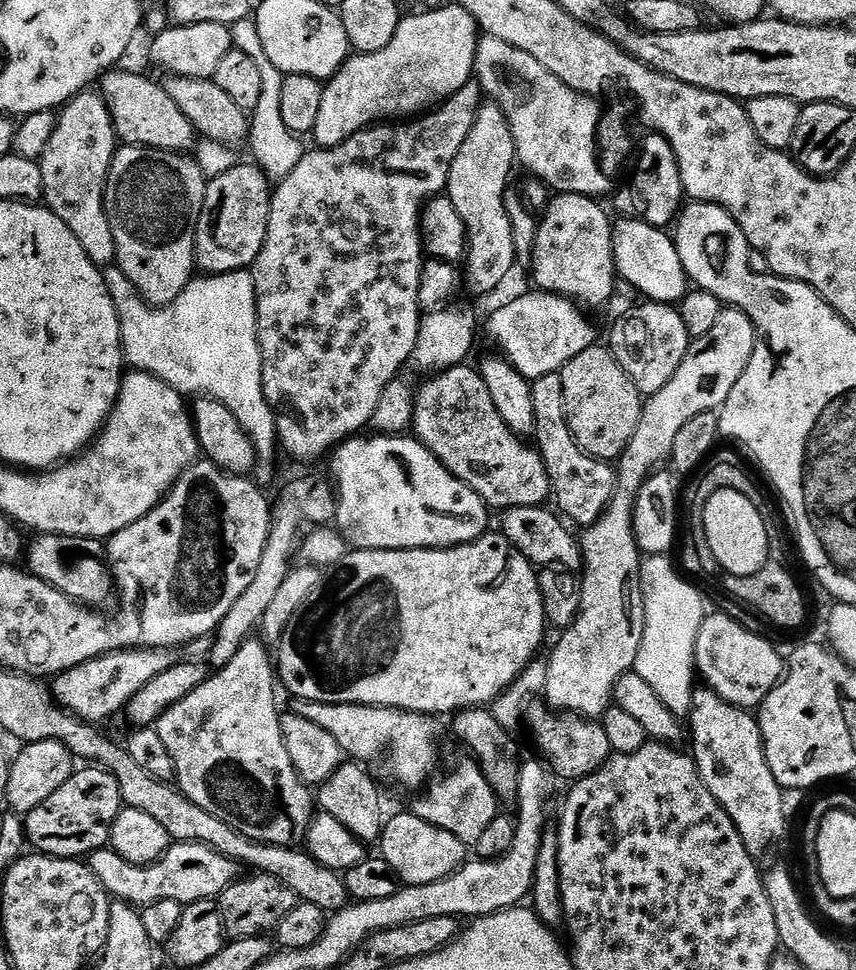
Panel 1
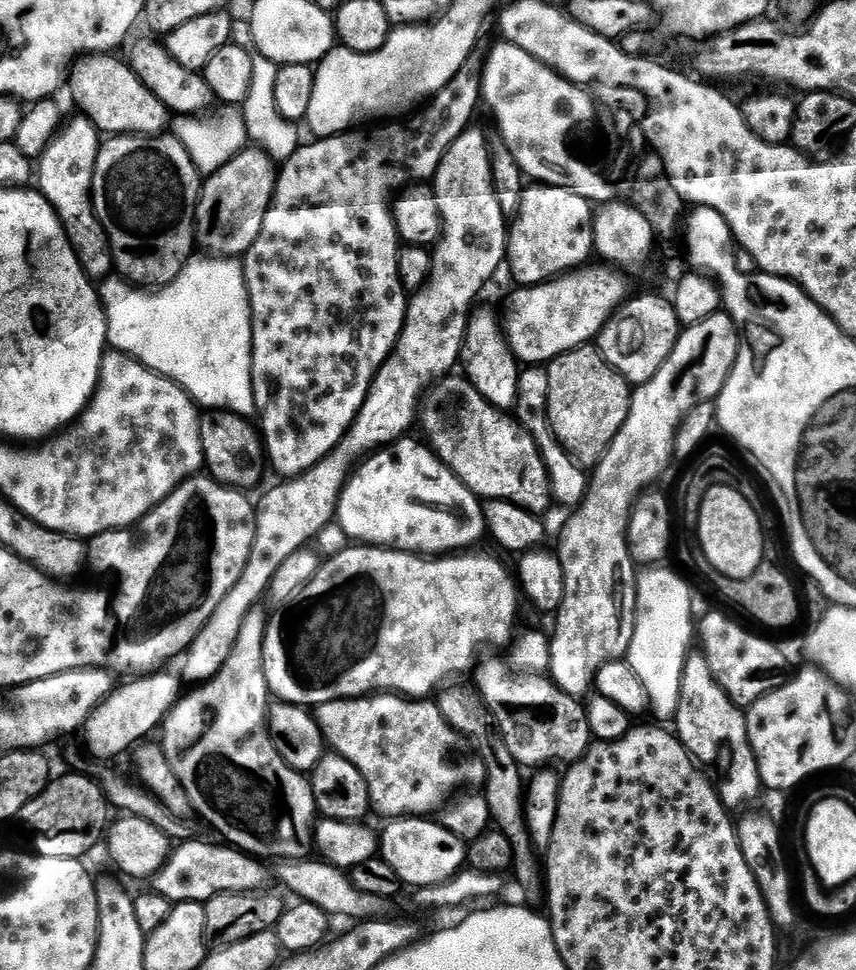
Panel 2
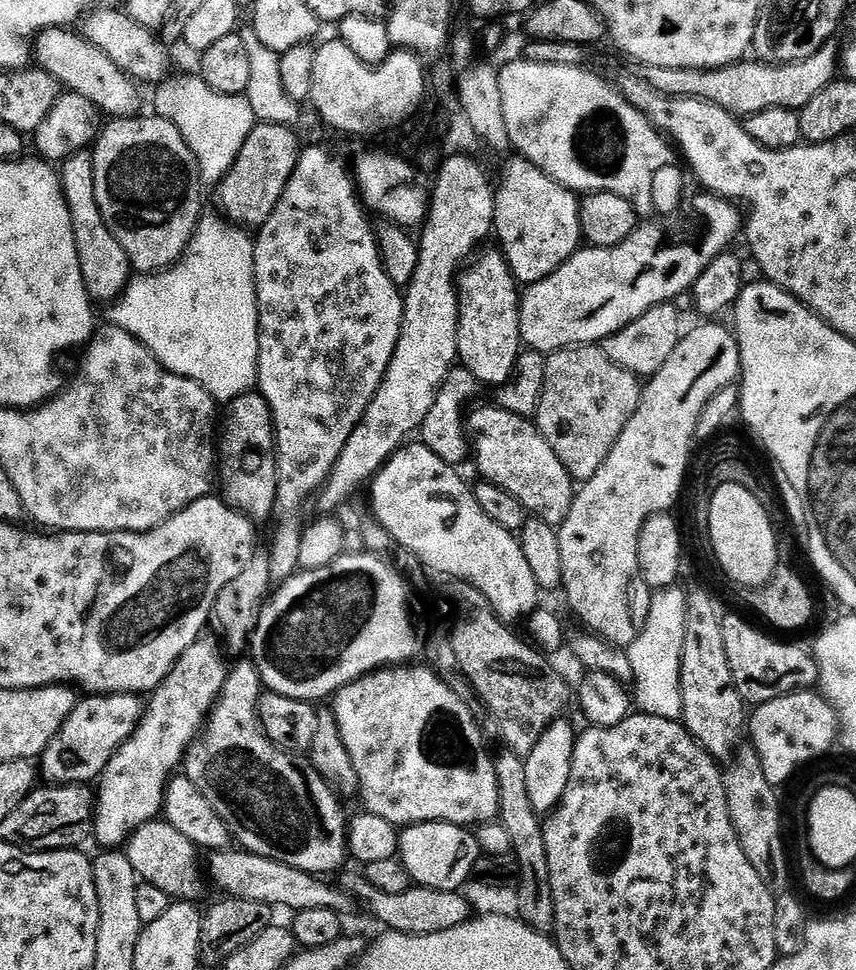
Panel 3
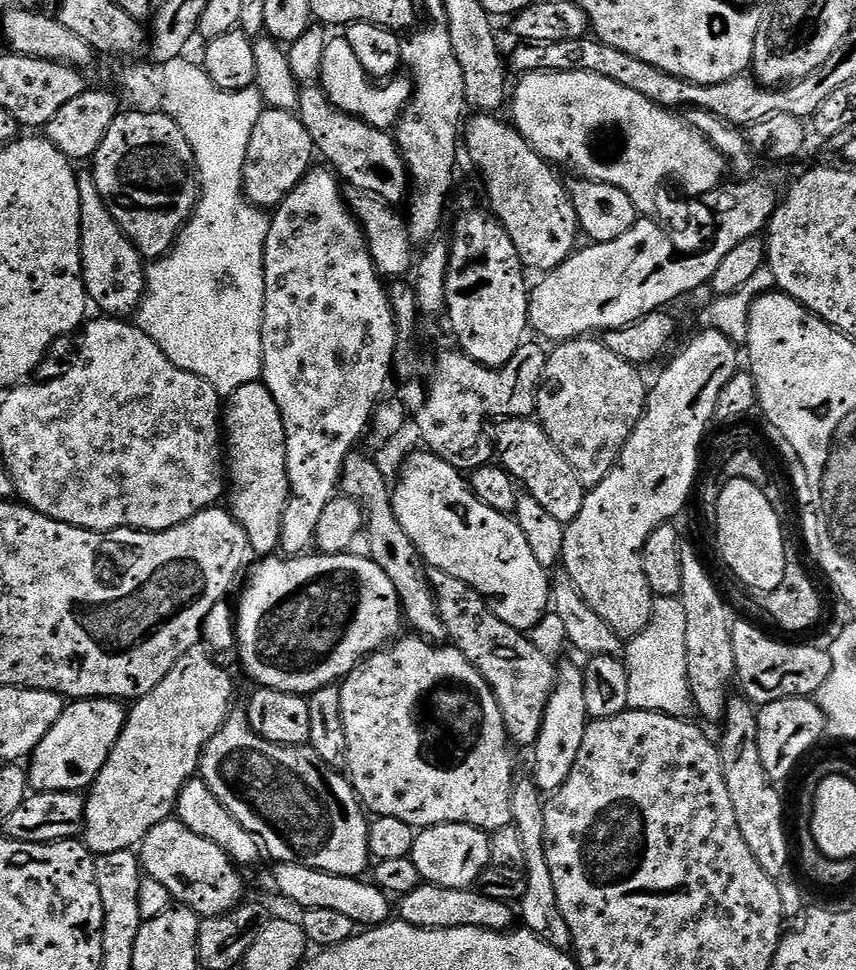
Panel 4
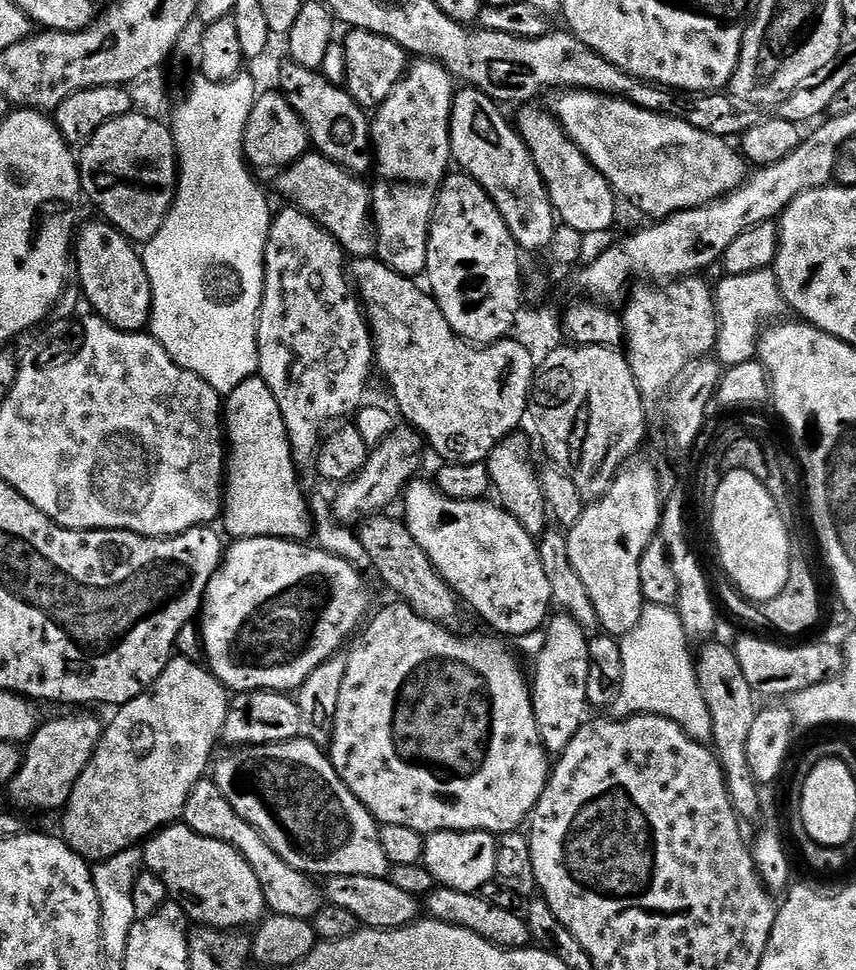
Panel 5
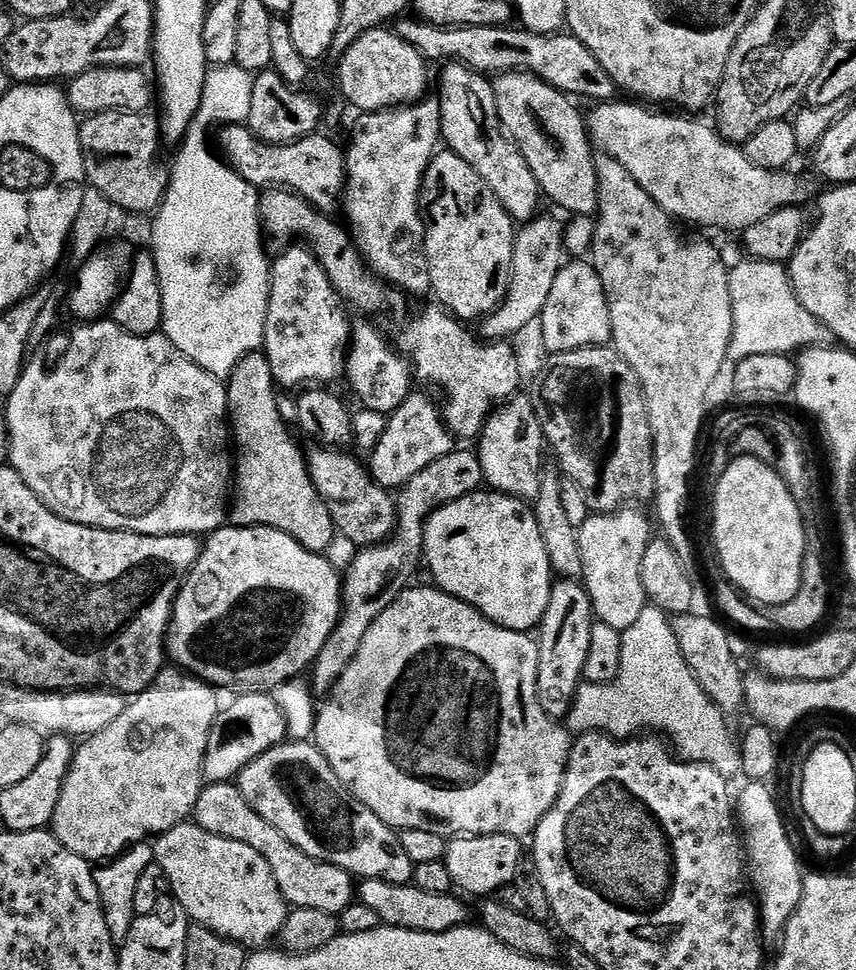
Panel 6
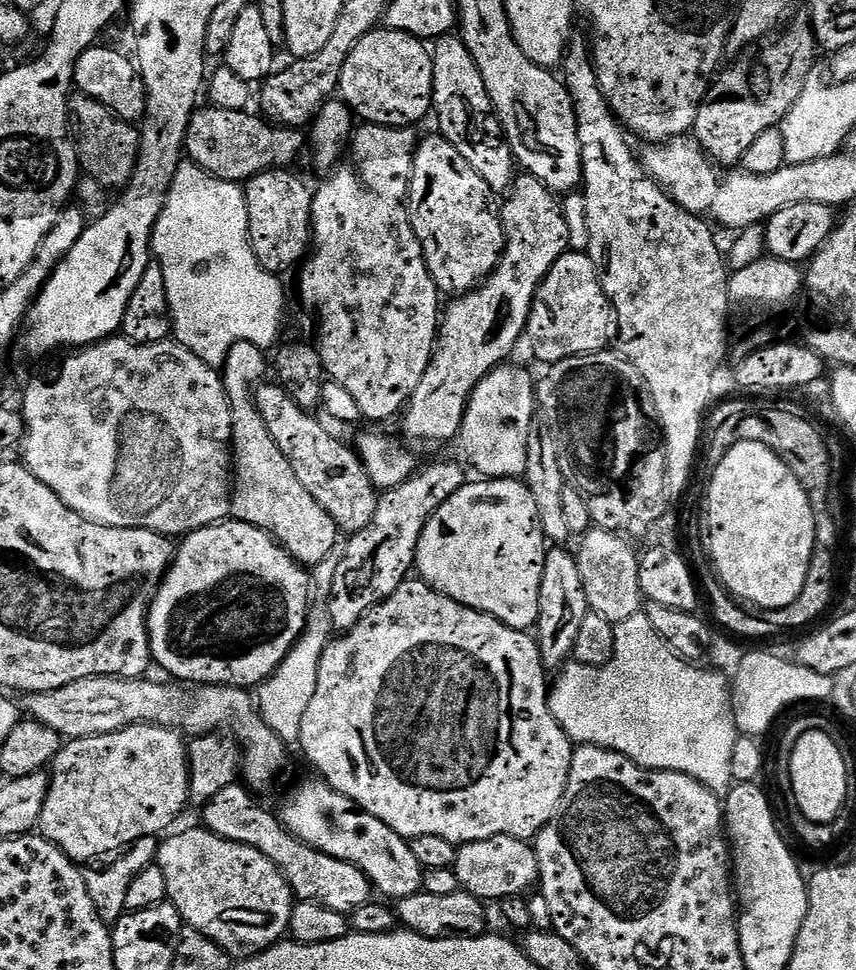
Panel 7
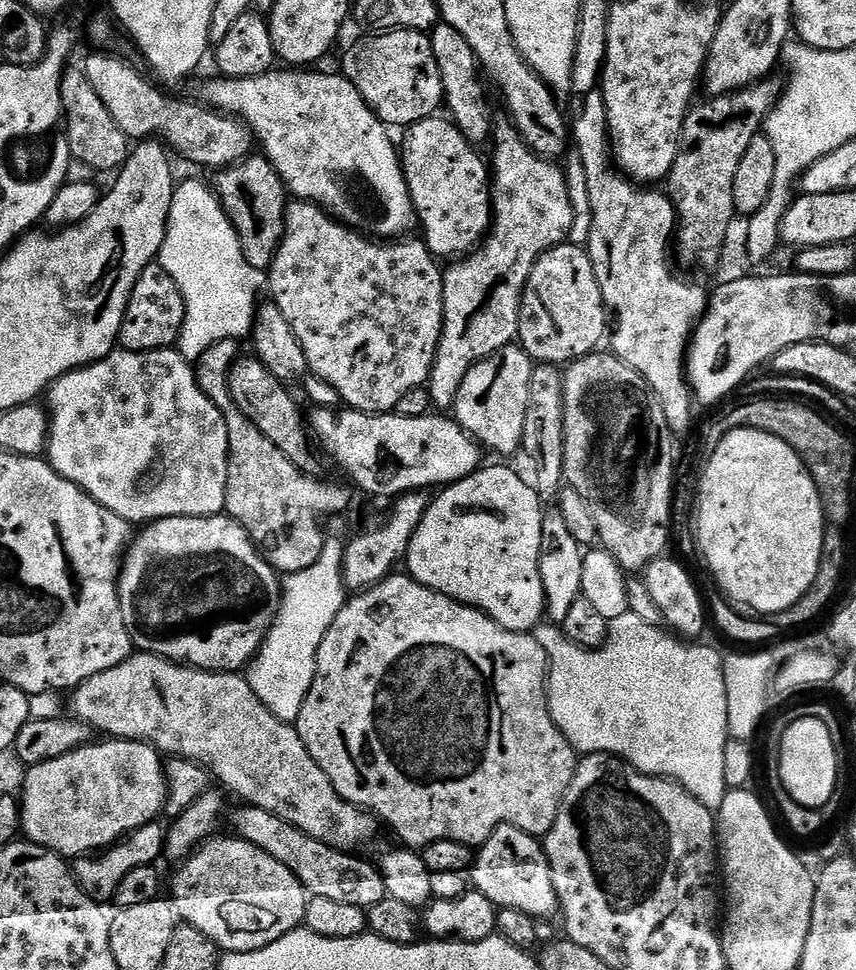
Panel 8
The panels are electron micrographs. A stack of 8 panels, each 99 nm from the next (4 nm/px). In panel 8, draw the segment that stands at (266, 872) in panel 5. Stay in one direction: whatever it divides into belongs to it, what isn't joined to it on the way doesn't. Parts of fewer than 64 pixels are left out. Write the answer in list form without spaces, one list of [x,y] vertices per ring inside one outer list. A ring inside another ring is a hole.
[[[240,806],[232,816],[232,828],[239,839],[258,846],[258,850],[270,854],[274,862],[282,862],[282,866],[302,882],[309,897],[330,898],[333,902],[347,902],[349,906],[365,910],[389,899],[386,882],[375,863],[367,864],[351,851],[332,848],[326,842],[318,842],[318,838],[310,838],[302,830],[290,826],[290,822],[270,814],[270,810]]]

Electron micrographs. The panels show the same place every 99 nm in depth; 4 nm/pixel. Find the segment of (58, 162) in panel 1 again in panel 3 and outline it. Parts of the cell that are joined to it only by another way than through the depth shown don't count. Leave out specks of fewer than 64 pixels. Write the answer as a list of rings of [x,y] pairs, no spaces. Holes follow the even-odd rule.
[[[83,150],[73,153],[59,165],[60,189],[64,192],[66,206],[70,210],[70,222],[74,226],[74,242],[78,250],[78,262],[82,266],[82,278],[93,301],[111,302],[128,287],[134,269],[126,258],[126,250],[118,246],[114,234],[102,222],[98,202],[94,198],[94,166],[92,152]]]

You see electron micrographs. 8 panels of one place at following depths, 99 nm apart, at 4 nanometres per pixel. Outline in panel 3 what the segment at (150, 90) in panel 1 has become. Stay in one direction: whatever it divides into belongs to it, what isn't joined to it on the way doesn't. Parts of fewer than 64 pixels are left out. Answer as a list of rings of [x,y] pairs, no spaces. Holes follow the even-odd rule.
[[[48,28],[34,40],[34,60],[45,72],[56,79],[61,89],[86,98],[96,108],[97,113],[108,118],[127,118],[141,111],[140,92],[135,80],[118,70],[98,46],[89,42],[83,34],[68,28]],[[140,91],[140,92],[139,92]]]

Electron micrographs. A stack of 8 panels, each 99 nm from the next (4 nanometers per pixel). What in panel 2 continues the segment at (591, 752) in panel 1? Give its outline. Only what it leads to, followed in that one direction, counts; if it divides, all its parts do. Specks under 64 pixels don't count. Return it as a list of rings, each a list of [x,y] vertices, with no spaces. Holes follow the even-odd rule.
[[[496,656],[483,660],[481,659],[474,668],[477,688],[475,691],[484,701],[494,724],[500,727],[499,735],[521,769],[536,770],[541,766],[551,765],[548,764],[551,760],[561,760],[561,765],[567,766],[587,754],[594,743],[594,737],[590,730],[587,707],[577,697],[563,692],[552,679],[539,671],[517,670],[507,659],[499,660]]]

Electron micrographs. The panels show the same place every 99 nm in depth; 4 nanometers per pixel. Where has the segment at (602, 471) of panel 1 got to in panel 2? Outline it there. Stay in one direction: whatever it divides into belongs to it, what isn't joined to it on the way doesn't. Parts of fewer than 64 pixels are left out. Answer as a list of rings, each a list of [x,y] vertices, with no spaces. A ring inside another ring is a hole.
[[[528,366],[520,377],[520,394],[516,397],[515,415],[520,424],[536,440],[544,465],[548,470],[548,480],[552,483],[552,499],[557,505],[565,504],[568,510],[581,504],[588,493],[589,473],[576,463],[576,459],[556,440],[554,430],[550,426],[548,399],[550,398],[550,378],[544,366]]]

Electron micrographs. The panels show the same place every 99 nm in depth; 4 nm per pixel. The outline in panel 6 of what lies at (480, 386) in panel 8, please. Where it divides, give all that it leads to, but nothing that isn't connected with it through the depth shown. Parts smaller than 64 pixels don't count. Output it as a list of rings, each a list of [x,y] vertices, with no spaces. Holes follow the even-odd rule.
[[[523,394],[499,405],[480,432],[478,455],[487,487],[503,492],[505,496],[514,496],[525,502],[535,501],[540,489],[540,459],[544,452],[546,456],[546,429],[536,415],[535,403],[531,399],[528,401]]]

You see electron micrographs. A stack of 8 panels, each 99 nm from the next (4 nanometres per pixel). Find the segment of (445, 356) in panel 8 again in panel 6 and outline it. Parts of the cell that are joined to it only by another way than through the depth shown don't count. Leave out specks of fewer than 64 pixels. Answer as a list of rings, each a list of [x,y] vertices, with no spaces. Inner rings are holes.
[[[537,215],[517,231],[512,255],[512,281],[506,298],[482,321],[485,341],[504,342],[512,338],[508,336],[518,335],[527,324],[535,325],[539,321],[540,311],[546,306],[546,298],[550,298],[554,278],[558,278],[560,269],[566,263],[565,229],[558,221],[544,215]],[[410,394],[398,406],[396,412],[387,417],[388,429],[376,440],[372,457],[366,460],[366,467],[375,483],[382,488],[399,490],[414,474],[422,474],[430,462],[438,462],[454,451],[454,437],[444,424],[441,409],[428,396]]]

